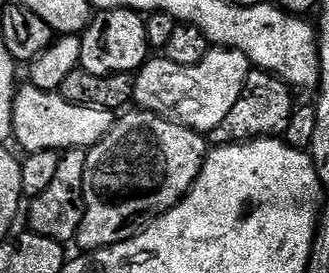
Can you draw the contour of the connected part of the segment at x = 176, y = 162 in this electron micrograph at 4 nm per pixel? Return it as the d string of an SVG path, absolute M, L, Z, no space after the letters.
M129 111L124 113L126 116L122 120L120 117L114 123L107 138L103 138L87 151L87 170L83 170L85 213L75 241L76 247L81 247L78 249L82 253L98 252L100 248L110 248L119 242L127 242L156 222L160 216L170 212L192 190L194 182L203 170L205 158L211 151L206 137L194 128L171 122L154 112Z

